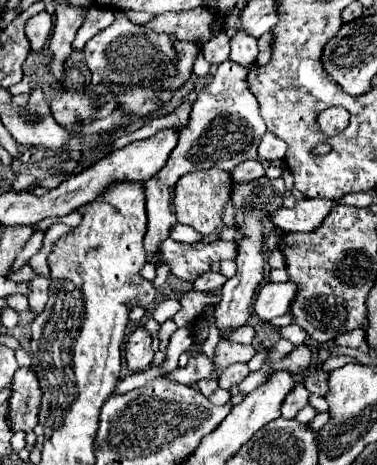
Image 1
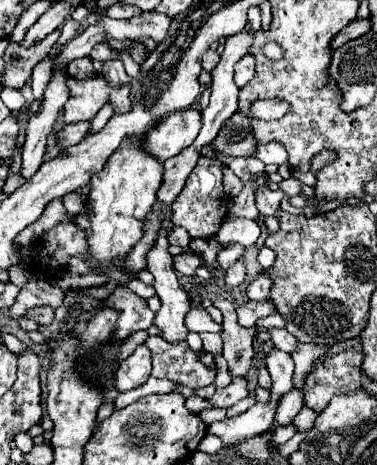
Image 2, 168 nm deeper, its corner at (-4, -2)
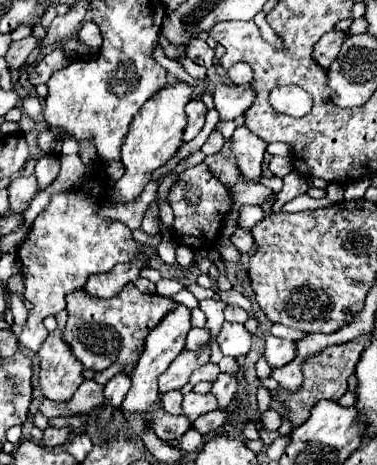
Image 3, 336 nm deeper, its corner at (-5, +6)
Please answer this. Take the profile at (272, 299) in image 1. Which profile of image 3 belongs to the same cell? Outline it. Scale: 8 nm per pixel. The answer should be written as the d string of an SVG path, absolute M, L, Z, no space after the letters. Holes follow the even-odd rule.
M231 304L223 310L223 316L225 316L227 322L239 322L239 324L245 324L245 322L251 318L249 312L245 312L245 310L239 308L239 306L231 306Z

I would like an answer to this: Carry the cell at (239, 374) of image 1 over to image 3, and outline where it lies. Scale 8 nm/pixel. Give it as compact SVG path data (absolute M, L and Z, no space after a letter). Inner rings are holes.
M189 392L183 396L183 416L193 422L197 420L199 416L211 412L217 408L217 400L213 394L195 394L195 392Z

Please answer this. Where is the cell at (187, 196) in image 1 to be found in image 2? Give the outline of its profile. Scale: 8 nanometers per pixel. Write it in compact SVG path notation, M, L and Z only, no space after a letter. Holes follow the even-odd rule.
M200 156L196 168L188 176L180 196L172 204L172 222L176 226L184 226L192 238L210 238L220 230L222 220L228 214L228 202L230 196L222 188L224 174L222 170L226 168L224 162L208 156Z

